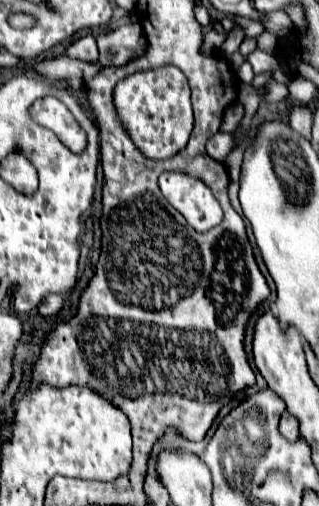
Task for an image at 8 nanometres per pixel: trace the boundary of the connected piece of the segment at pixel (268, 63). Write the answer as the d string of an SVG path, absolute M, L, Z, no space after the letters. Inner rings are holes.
M258 48L249 54L246 60L250 63L255 75L268 71L274 73L279 66L276 56L269 55Z

